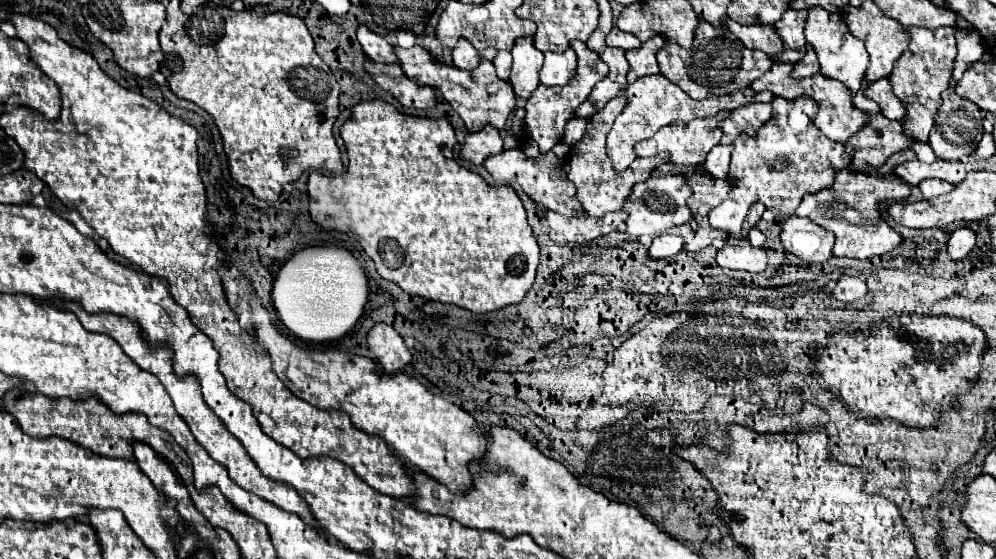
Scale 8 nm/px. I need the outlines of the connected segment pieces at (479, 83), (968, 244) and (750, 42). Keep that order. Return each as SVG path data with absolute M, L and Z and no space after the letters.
M416 45L412 49L394 47L394 51L396 51L396 57L400 61L402 71L410 79L416 79L420 83L432 85L432 87L442 91L442 97L464 119L468 131L480 131L484 125L494 125L496 129L504 129L506 127L508 117L510 117L510 113L516 107L516 95L514 95L510 83L498 79L492 61L482 59L480 67L476 67L474 71L462 71L462 69L446 67L446 65L442 65L438 61L432 61L430 53L424 51L420 45Z
M968 227L956 229L950 233L948 239L948 255L952 259L964 259L974 249L974 243L976 243L976 233L972 229Z
M732 19L726 21L726 27L744 43L746 49L758 49L768 55L776 55L780 51L780 35L776 35L774 25L740 25Z

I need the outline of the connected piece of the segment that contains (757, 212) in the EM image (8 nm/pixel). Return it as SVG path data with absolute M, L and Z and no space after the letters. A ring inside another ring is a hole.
M754 203L754 205L750 207L750 211L748 211L748 217L746 217L744 225L742 225L742 235L738 235L738 237L746 237L748 229L750 229L750 227L754 227L754 225L760 221L760 217L762 217L764 209L766 209L766 207L764 207L762 203Z

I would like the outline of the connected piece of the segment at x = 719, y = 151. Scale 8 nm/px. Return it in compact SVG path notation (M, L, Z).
M732 143L730 145L716 145L712 151L706 155L704 167L718 179L726 179L728 175L728 165L730 165L730 153L732 153Z

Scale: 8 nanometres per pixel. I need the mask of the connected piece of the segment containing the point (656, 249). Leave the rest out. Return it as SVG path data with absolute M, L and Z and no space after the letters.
M660 235L652 241L648 251L652 259L666 259L666 257L676 255L682 249L682 245L684 245L684 239L678 235Z

